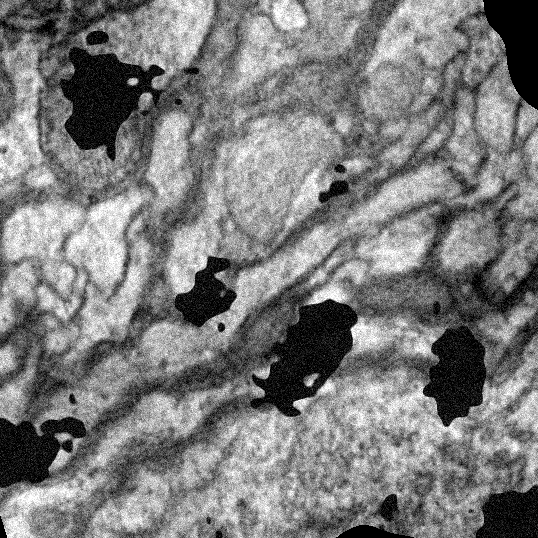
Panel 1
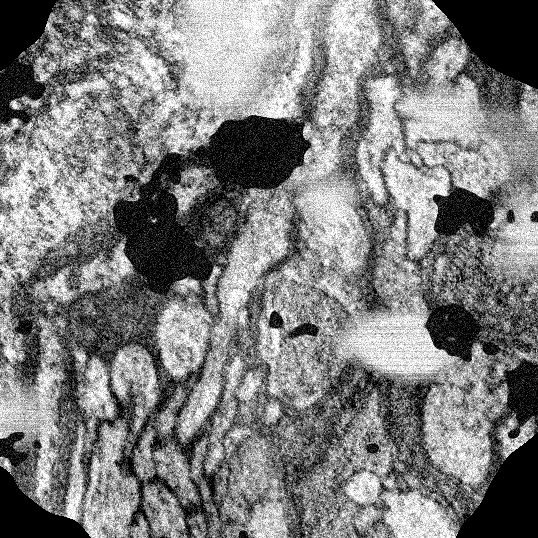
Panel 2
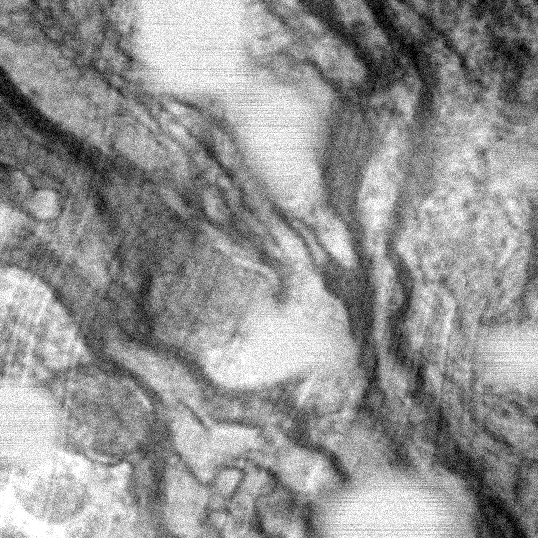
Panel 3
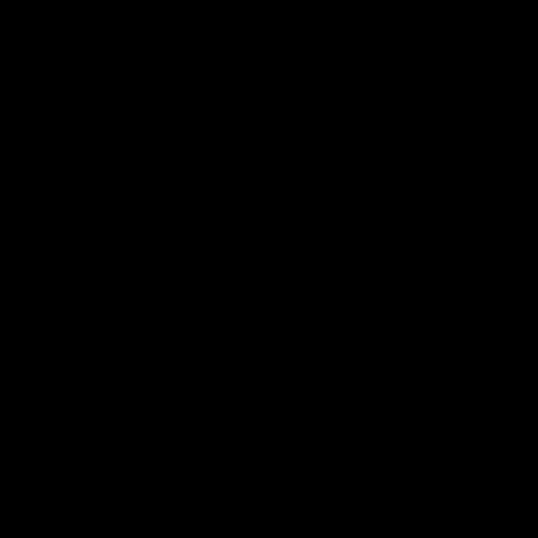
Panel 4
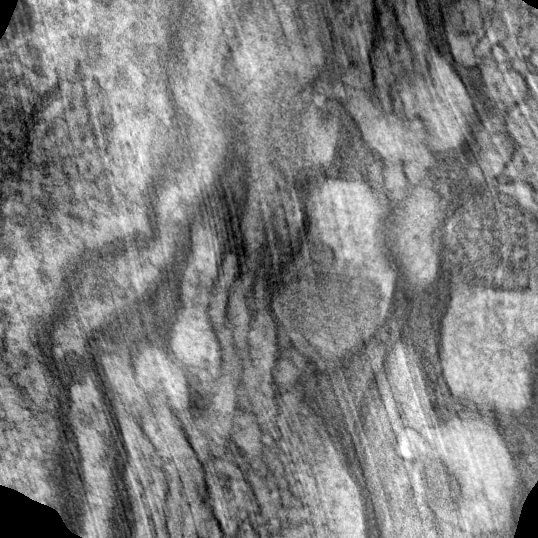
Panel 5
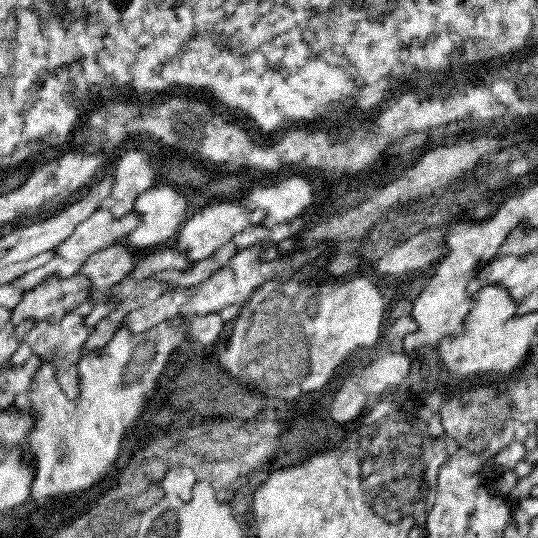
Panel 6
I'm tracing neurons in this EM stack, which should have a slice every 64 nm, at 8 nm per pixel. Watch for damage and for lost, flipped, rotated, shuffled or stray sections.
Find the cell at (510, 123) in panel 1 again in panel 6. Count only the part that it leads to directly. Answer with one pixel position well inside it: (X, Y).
(49, 300)

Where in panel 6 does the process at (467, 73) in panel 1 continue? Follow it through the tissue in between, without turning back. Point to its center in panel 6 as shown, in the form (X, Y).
(62, 343)

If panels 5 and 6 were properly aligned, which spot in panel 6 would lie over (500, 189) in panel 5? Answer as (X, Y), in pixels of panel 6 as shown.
(431, 433)

